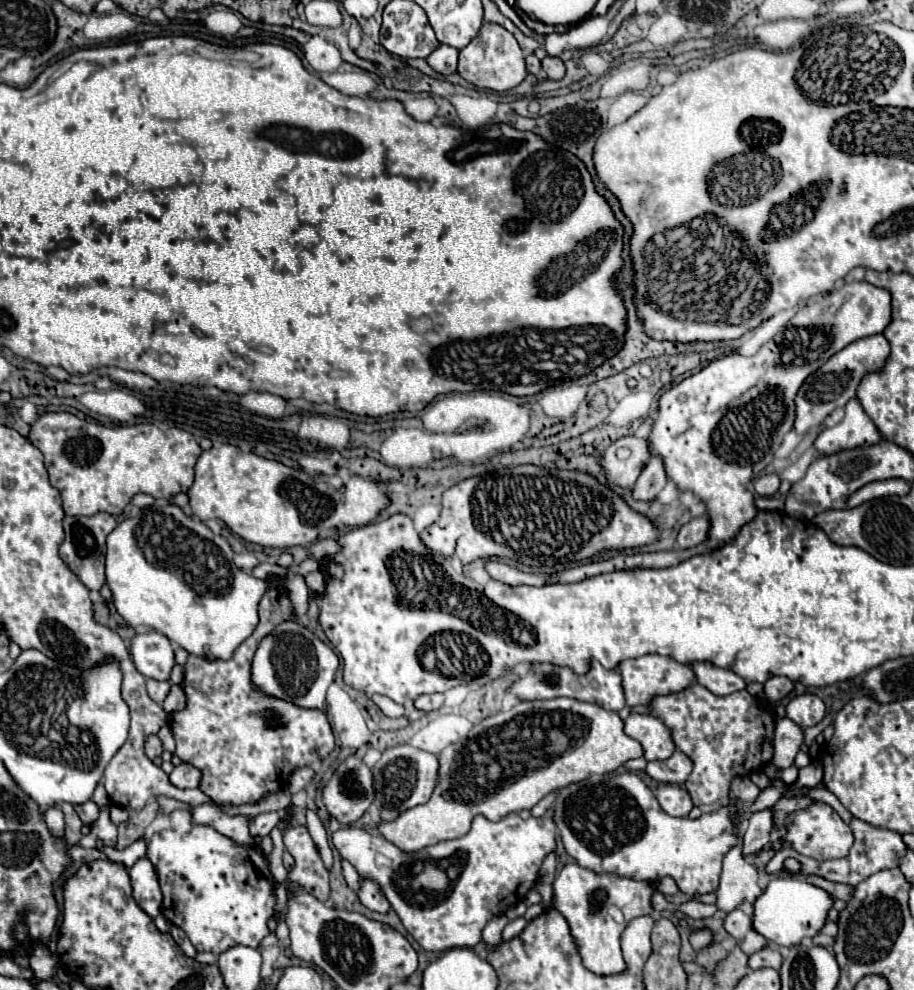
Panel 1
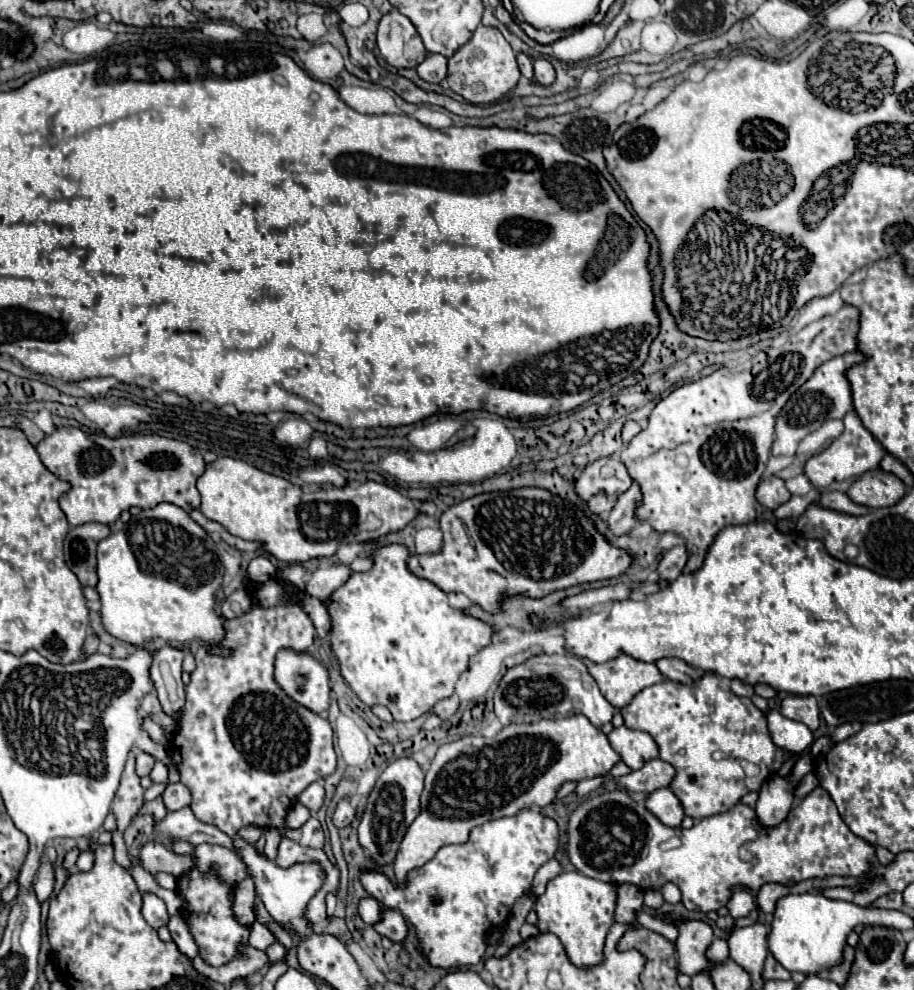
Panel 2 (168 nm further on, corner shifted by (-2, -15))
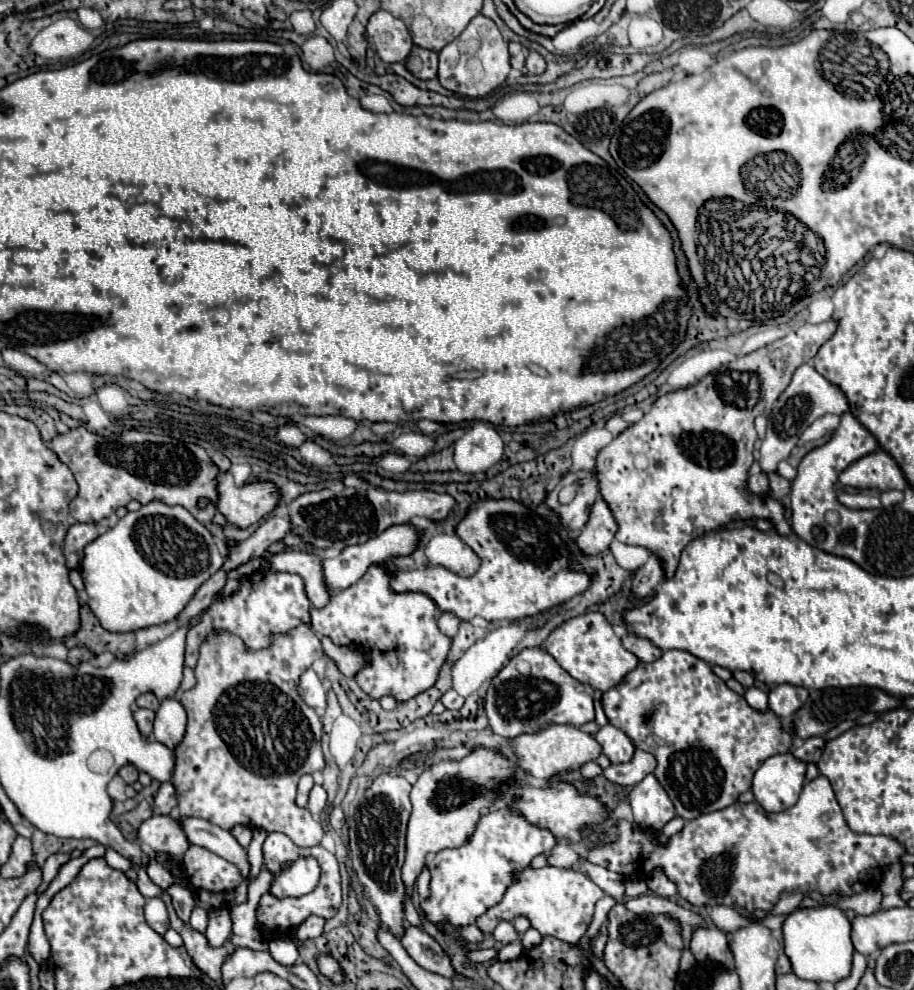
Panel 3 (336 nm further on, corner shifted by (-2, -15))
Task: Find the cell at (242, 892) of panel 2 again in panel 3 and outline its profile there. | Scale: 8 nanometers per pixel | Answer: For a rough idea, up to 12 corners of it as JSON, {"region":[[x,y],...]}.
{"region":[[228,908],[210,912],[206,940],[220,948],[230,936]]}

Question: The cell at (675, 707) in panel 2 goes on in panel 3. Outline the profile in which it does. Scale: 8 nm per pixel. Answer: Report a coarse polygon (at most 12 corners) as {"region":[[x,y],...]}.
{"region":[[664,650],[602,694],[676,814],[750,790],[788,752],[704,660]]}

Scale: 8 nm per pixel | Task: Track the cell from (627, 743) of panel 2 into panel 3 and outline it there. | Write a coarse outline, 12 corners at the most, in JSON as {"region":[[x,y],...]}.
{"region":[[612,724],[594,738],[610,762],[628,762],[634,754],[630,738]]}

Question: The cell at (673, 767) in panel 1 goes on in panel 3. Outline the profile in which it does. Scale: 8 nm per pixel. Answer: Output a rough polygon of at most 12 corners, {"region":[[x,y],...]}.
{"region":[[636,750],[628,764],[610,764],[604,776],[620,786],[634,786],[654,772],[656,758]]}

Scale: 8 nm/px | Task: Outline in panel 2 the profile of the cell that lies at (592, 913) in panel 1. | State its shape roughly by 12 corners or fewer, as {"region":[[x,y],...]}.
{"region":[[564,872],[536,902],[578,968],[604,962],[614,884]]}

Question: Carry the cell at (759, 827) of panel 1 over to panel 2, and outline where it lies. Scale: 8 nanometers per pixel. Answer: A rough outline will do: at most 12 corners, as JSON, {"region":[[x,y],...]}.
{"region":[[804,752],[790,778],[772,776],[756,802],[764,828],[780,824],[794,802],[794,786],[812,770]]}

